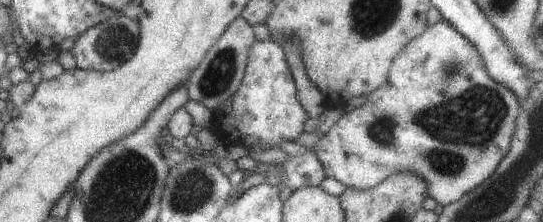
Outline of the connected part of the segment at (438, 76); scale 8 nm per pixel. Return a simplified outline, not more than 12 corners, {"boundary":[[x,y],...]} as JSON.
{"boundary":[[440,19],[312,149],[445,206],[504,157],[519,105]]}

